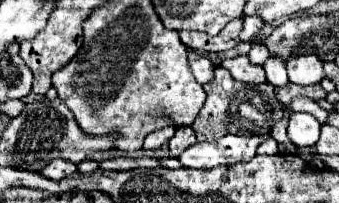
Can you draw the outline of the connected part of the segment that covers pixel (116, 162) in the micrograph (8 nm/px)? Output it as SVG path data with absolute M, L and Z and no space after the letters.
M116 157L116 159L108 159L100 163L100 169L110 169L110 171L128 171L134 167L156 167L158 159L130 159L130 157Z

